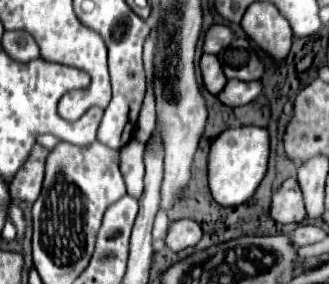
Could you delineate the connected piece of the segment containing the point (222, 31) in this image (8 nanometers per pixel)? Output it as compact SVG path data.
M211 25L205 33L203 41L203 51L217 55L221 49L225 49L233 39L233 31L225 25Z

